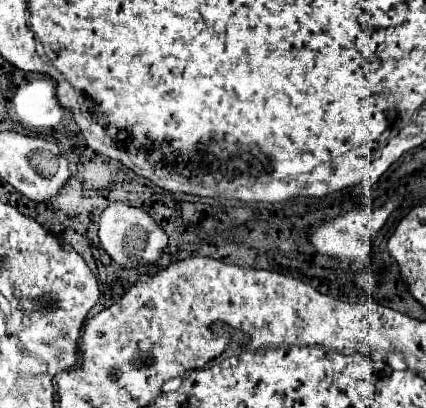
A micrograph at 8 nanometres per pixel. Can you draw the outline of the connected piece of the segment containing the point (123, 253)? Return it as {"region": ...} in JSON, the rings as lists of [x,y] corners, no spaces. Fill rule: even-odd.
{"region":[[[111,203],[99,219],[99,239],[103,249],[125,269],[133,269],[143,263],[157,263],[163,249],[167,247],[168,236],[143,209],[131,207],[129,203]],[[139,261],[139,263],[137,263]]]}

